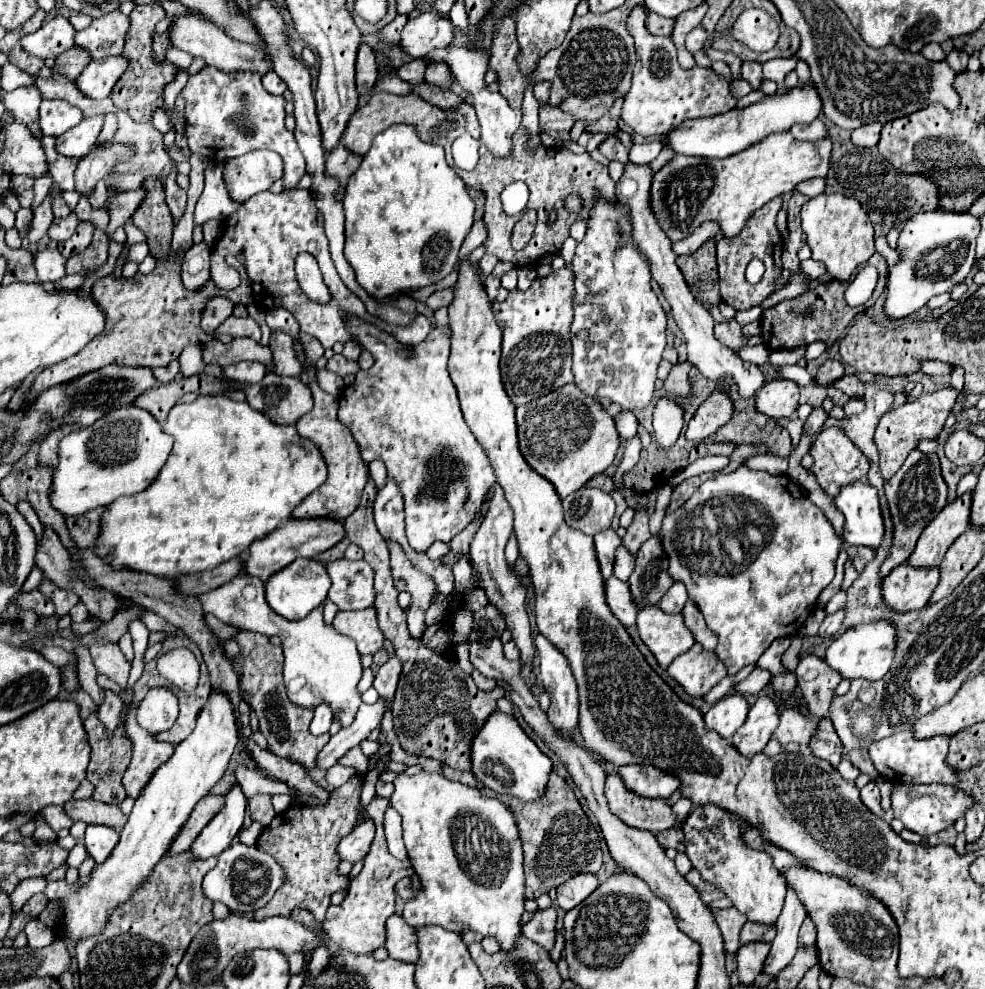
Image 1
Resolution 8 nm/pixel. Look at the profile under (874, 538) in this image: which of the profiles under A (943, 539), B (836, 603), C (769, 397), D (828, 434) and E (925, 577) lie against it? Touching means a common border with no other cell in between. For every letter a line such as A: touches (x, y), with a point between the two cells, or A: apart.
A: apart
B: apart
C: apart
D: touches (848, 483)
E: apart

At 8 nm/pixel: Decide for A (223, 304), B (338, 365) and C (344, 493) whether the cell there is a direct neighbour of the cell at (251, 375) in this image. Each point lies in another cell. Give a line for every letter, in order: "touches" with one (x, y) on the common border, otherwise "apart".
A: apart
B: apart
C: apart

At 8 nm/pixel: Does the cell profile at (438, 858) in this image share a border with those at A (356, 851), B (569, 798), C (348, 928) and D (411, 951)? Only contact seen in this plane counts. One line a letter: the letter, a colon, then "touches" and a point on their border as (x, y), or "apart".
A: apart
B: touches (520, 841)
C: touches (411, 865)
D: touches (406, 922)

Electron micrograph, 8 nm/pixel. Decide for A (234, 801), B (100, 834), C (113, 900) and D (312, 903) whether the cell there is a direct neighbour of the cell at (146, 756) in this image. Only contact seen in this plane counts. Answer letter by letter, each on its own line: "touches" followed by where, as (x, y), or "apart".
A: apart
B: apart
C: touches (154, 773)
D: apart

